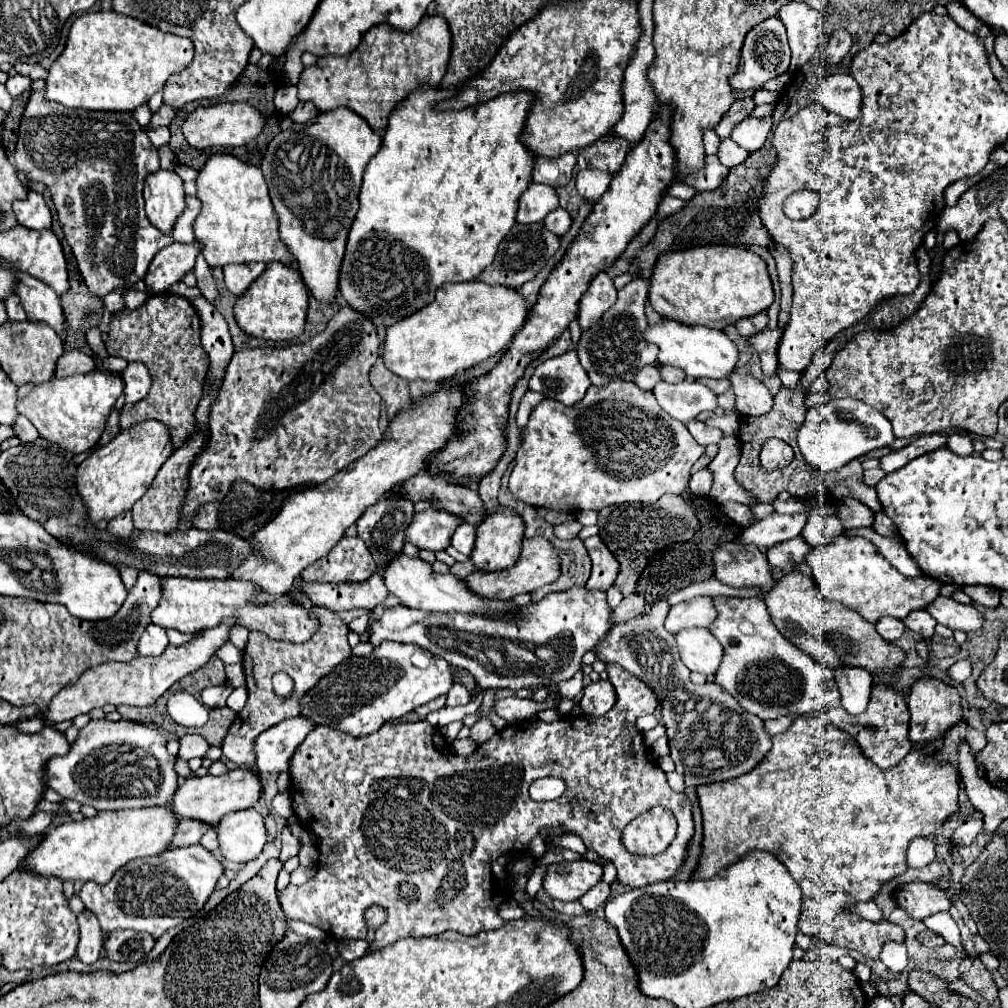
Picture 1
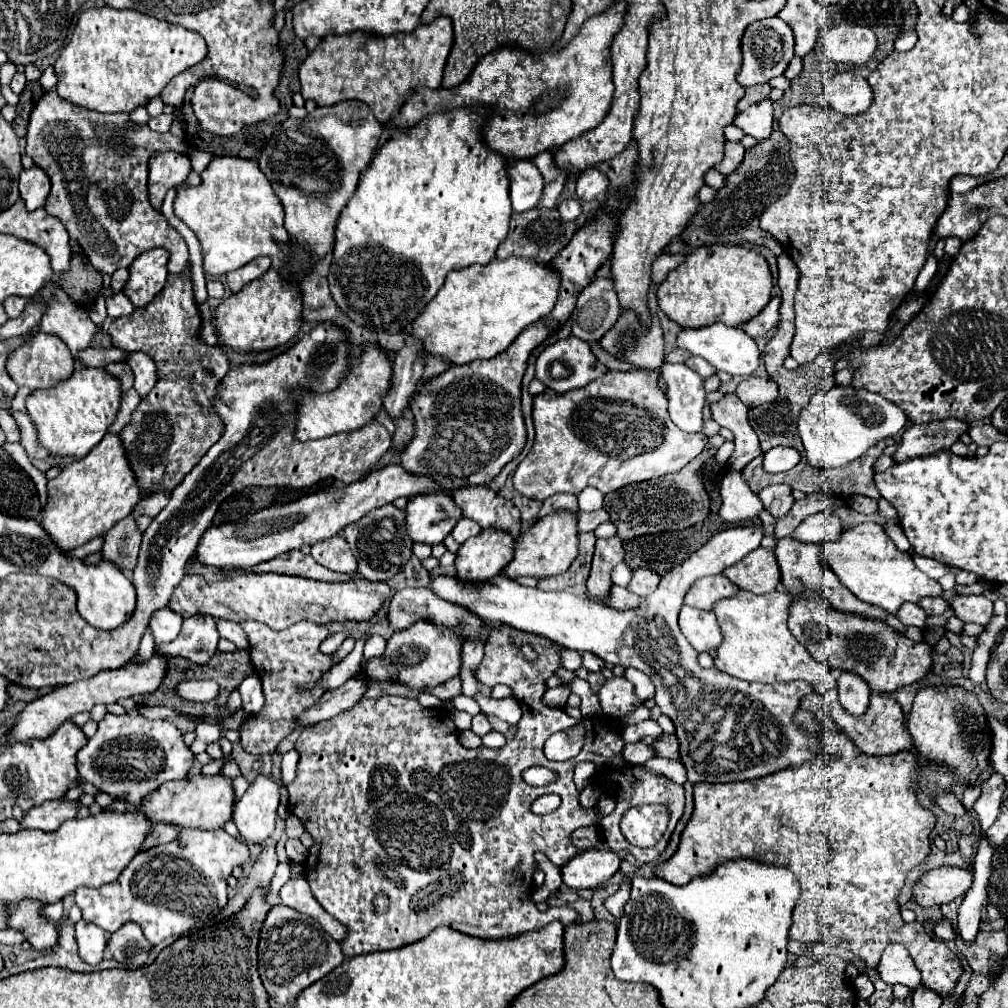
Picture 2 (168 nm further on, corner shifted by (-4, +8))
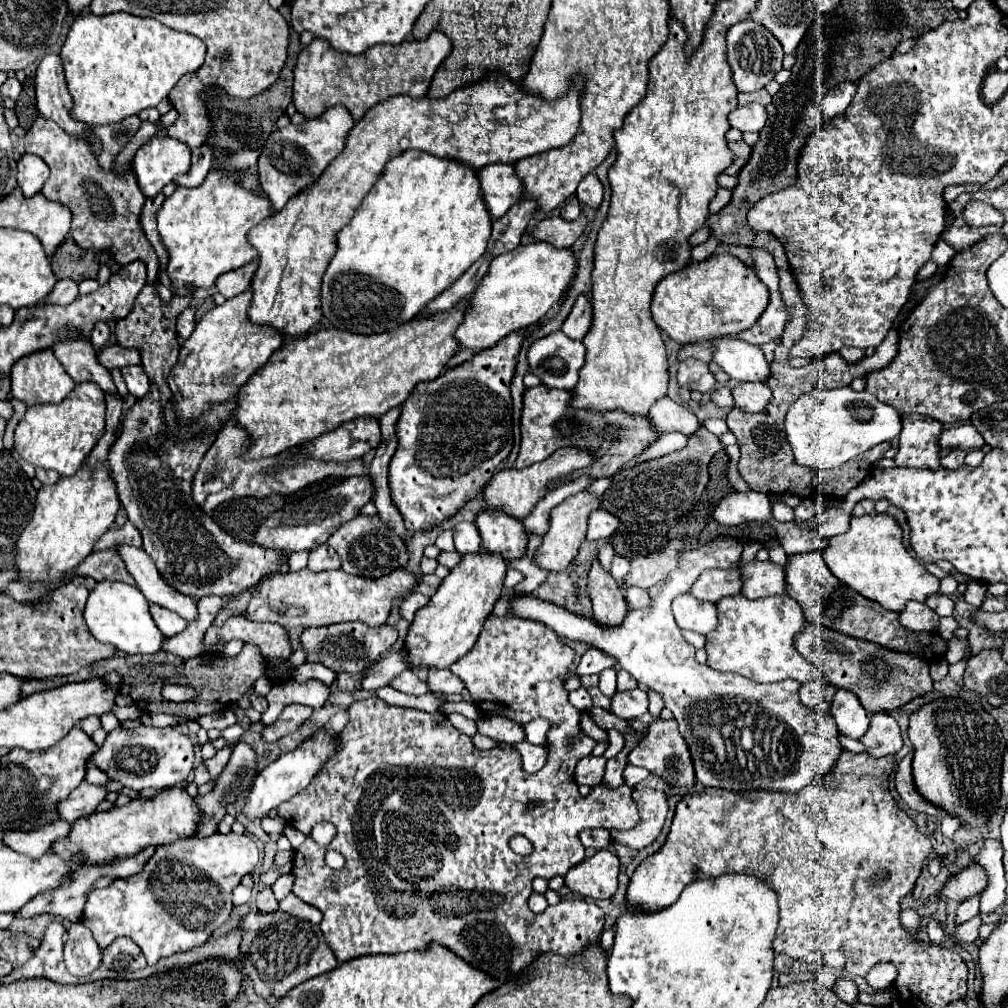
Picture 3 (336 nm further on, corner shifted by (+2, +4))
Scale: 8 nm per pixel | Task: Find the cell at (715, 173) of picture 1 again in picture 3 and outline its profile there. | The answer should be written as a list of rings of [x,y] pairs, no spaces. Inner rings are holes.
[[[738,141],[738,143],[728,143],[728,149],[732,151],[734,161],[732,161],[732,165],[724,173],[726,175],[736,175],[742,169],[742,165],[746,163],[746,159],[750,157],[750,145],[746,145],[744,141]]]

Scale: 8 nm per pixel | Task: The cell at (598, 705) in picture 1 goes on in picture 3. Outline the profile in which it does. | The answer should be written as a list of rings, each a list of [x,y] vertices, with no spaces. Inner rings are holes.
[[[640,689],[616,691],[610,699],[610,711],[622,719],[638,719],[648,711],[648,695]]]

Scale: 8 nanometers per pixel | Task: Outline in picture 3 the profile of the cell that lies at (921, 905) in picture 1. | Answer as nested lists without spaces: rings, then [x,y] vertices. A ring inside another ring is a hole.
[[[970,865],[956,873],[940,891],[940,895],[954,899],[954,901],[964,901],[972,895],[978,895],[986,887],[986,873],[980,865]]]

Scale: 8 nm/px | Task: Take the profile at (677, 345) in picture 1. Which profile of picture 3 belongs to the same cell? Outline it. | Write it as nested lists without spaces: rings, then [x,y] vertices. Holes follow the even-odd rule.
[[[734,337],[710,339],[712,361],[736,381],[766,381],[770,365],[760,347]]]

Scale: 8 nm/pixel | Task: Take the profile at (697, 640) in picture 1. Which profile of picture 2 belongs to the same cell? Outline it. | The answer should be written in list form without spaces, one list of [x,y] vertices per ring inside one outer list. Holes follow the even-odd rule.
[[[684,605],[680,609],[680,629],[686,635],[686,639],[692,643],[692,647],[702,651],[716,651],[716,647],[722,641],[718,621],[712,611],[700,611],[696,607]]]

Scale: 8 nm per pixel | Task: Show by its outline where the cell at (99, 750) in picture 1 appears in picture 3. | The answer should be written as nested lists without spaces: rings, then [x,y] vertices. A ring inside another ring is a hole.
[[[116,727],[114,731],[108,733],[106,741],[90,757],[90,763],[94,763],[100,771],[104,771],[110,777],[110,781],[118,781],[134,791],[142,791],[146,787],[164,789],[182,783],[192,771],[192,761],[194,761],[194,745],[176,727],[164,727],[164,729]]]

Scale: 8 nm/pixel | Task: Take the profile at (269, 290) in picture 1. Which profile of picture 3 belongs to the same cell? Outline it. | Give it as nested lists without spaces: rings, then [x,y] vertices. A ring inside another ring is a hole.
[[[246,291],[222,305],[216,305],[196,323],[194,333],[184,343],[176,367],[170,371],[170,389],[174,393],[174,409],[180,415],[180,421],[188,423],[202,411],[208,411],[210,403],[236,395],[236,391],[266,365],[270,355],[282,347],[282,331],[248,319],[250,303],[252,291]]]

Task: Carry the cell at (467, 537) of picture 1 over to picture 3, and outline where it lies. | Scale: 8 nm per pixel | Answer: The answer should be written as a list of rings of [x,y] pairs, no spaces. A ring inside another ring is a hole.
[[[458,523],[454,527],[454,545],[458,553],[476,553],[480,551],[480,533],[474,523]]]

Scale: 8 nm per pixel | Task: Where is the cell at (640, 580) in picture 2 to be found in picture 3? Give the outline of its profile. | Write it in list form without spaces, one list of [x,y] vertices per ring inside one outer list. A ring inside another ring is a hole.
[[[670,541],[662,551],[636,557],[630,563],[630,573],[626,575],[624,583],[634,585],[640,589],[648,589],[656,583],[660,583],[676,565],[678,565],[678,553],[684,549],[682,541]]]

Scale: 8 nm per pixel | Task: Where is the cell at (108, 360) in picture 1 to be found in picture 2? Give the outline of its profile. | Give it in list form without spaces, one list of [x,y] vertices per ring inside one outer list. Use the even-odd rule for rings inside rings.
[[[112,363],[112,365],[106,367],[106,371],[112,373],[112,377],[116,377],[116,379],[120,381],[120,391],[122,391],[122,393],[126,393],[126,391],[132,387],[134,375],[132,375],[128,363]]]

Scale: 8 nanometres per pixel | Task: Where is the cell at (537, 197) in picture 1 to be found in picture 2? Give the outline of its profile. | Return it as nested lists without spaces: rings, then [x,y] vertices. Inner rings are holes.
[[[512,161],[506,167],[510,179],[510,201],[512,211],[522,213],[534,209],[542,197],[544,179],[532,161]]]

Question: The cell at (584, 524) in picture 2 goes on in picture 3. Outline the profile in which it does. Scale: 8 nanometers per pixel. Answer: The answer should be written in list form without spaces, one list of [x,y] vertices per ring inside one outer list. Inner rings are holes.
[[[596,509],[588,517],[588,533],[586,533],[586,539],[590,539],[590,541],[594,541],[594,539],[596,541],[608,539],[616,531],[618,525],[620,525],[620,521],[614,515],[610,515],[604,509]]]

